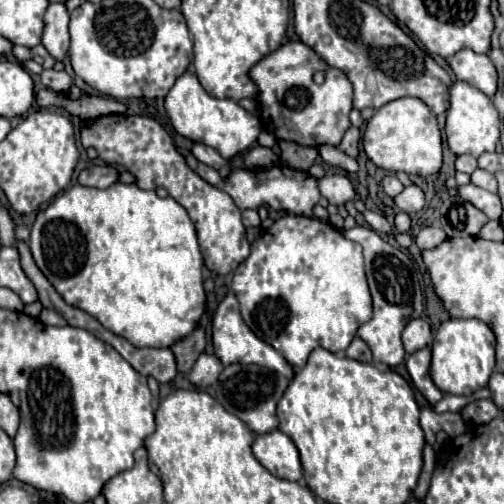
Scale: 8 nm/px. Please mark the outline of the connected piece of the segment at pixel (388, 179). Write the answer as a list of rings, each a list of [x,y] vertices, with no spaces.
[[[390,173],[390,175],[386,175],[386,177],[382,179],[382,189],[384,189],[384,193],[386,193],[388,197],[396,197],[396,195],[404,189],[404,185],[398,181],[398,177],[396,177],[394,173]]]

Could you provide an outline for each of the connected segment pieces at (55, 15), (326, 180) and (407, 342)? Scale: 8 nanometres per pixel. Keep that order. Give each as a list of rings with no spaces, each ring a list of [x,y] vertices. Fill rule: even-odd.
[[[52,3],[44,15],[46,29],[42,35],[42,45],[56,59],[62,61],[68,53],[68,11],[64,3]]]
[[[326,175],[320,179],[320,193],[332,205],[346,205],[354,199],[354,187],[344,175]]]
[[[412,319],[402,333],[402,345],[406,349],[406,353],[414,353],[426,345],[430,345],[432,341],[432,333],[430,333],[430,325],[424,319]]]

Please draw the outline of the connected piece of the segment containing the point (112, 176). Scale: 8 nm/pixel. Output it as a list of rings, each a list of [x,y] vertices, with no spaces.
[[[92,165],[84,171],[80,171],[78,175],[78,183],[86,185],[86,187],[98,187],[98,189],[106,189],[110,185],[114,185],[118,181],[118,169],[110,167],[110,165]]]

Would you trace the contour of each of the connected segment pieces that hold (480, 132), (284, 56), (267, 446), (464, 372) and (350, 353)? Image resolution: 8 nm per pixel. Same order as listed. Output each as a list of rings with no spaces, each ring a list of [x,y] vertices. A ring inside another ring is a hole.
[[[454,81],[450,87],[446,141],[454,155],[468,153],[472,157],[480,157],[486,151],[494,151],[498,143],[498,113],[492,101],[484,93],[480,93],[476,87],[470,87],[464,81]]]
[[[288,41],[260,59],[248,75],[258,87],[258,115],[268,133],[276,139],[306,147],[338,147],[350,127],[348,115],[352,109],[352,83],[342,71],[330,69],[302,41]],[[316,71],[326,71],[326,81],[322,85],[314,83]]]
[[[270,431],[264,435],[258,435],[252,451],[256,459],[276,477],[288,479],[288,481],[300,481],[302,479],[302,463],[300,453],[294,445],[294,441],[284,435],[282,431]]]
[[[448,319],[440,325],[432,345],[432,367],[430,375],[436,387],[444,393],[472,395],[486,387],[494,371],[494,333],[480,319]]]
[[[354,337],[352,339],[350,347],[346,349],[346,357],[356,359],[356,361],[362,361],[362,363],[372,363],[372,353],[370,353],[368,345],[360,337]]]

